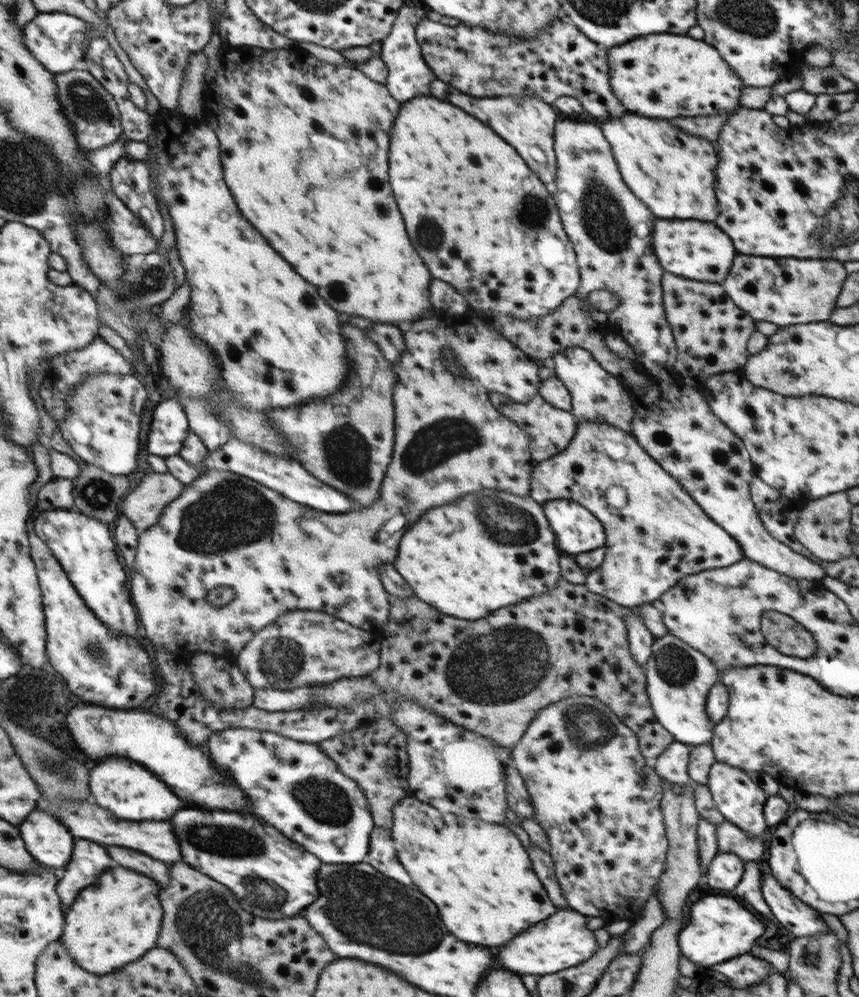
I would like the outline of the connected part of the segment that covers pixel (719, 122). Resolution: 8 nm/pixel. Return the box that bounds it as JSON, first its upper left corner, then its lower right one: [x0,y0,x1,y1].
[670,108,737,141]

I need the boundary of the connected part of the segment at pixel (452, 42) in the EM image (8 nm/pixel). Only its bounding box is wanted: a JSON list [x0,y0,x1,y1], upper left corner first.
[415,15,630,120]

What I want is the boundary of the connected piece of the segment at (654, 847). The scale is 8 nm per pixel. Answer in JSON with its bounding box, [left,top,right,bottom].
[510,695,669,924]

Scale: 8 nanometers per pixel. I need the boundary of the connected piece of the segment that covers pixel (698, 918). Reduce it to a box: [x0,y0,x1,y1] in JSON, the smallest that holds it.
[678,896,764,974]

